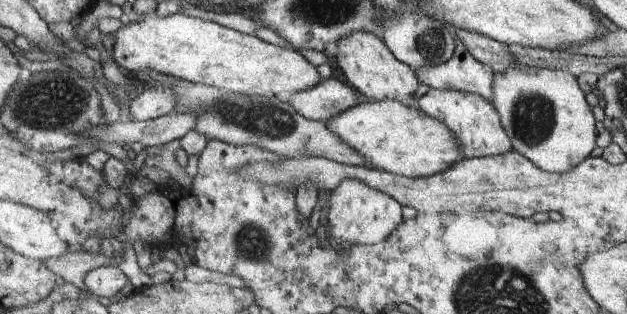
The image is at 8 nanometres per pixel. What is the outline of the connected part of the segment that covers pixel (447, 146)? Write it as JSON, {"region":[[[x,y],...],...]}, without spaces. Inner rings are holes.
{"region":[[[385,99],[384,101],[361,102],[361,104],[332,118],[326,125],[349,146],[352,146],[367,160],[371,161],[373,168],[404,177],[432,177],[444,173],[459,161],[467,159],[466,154],[462,151],[462,144],[458,136],[454,130],[450,129],[450,126],[447,126],[447,123],[441,122],[438,118],[433,118],[417,105],[406,105],[398,100]]]}

